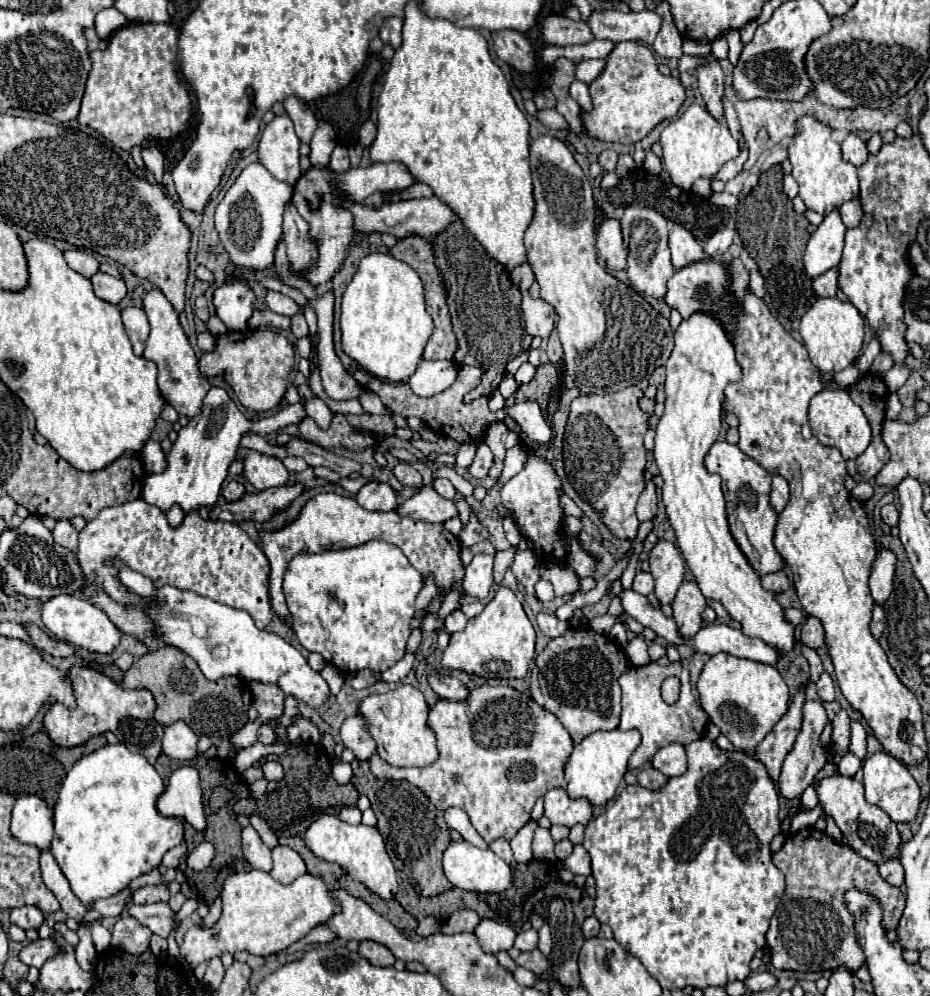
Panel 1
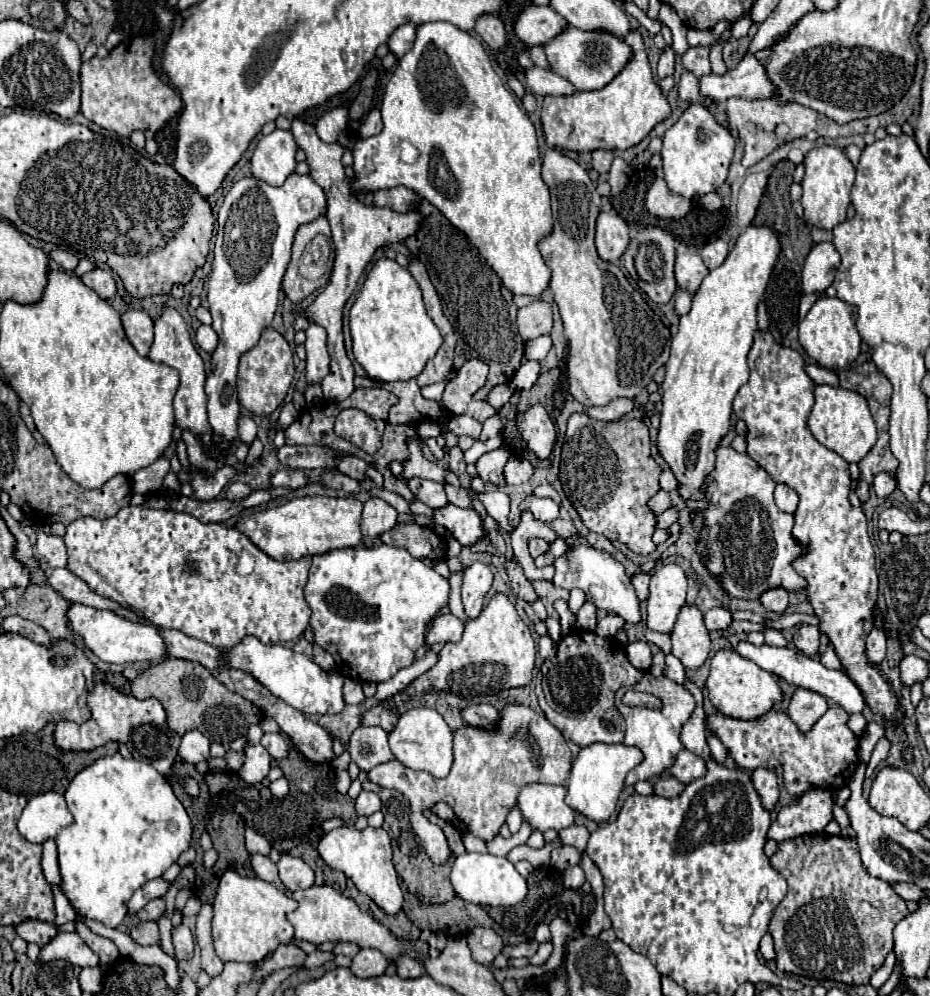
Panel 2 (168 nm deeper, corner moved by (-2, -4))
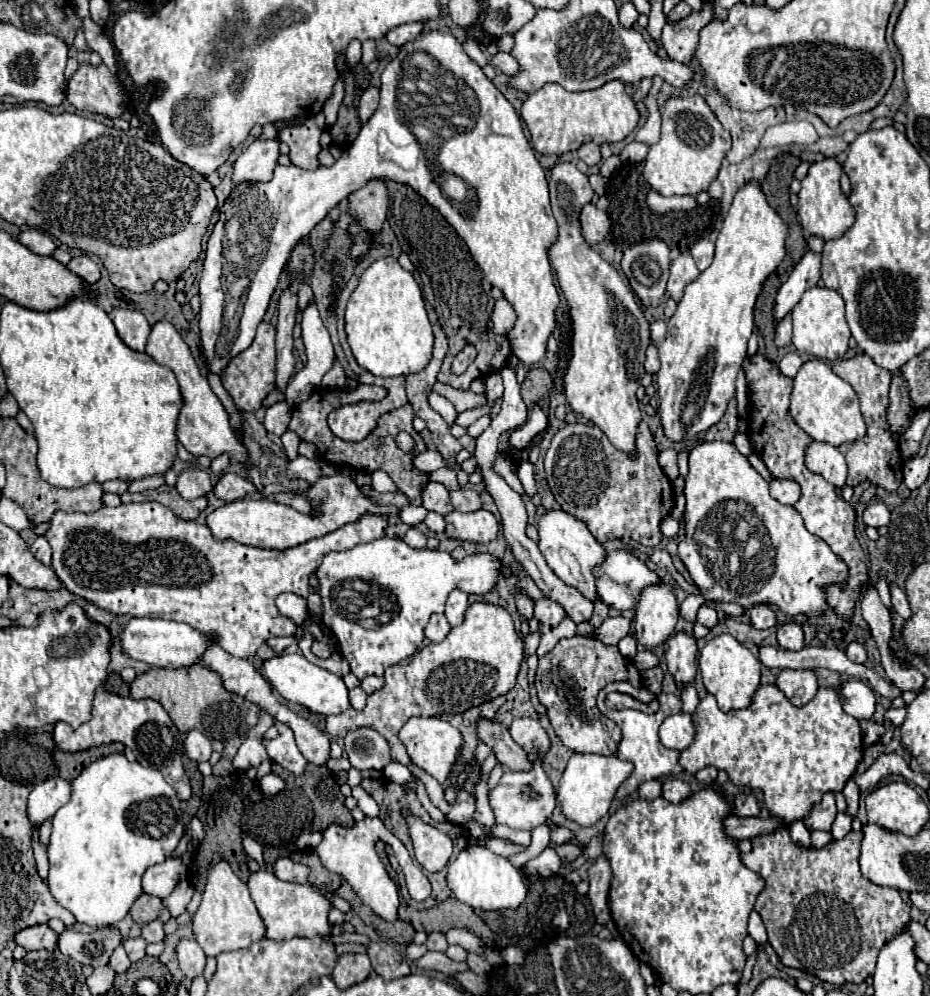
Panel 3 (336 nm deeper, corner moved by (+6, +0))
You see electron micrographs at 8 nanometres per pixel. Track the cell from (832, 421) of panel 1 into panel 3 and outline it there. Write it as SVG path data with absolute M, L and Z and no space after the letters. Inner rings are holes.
M821 360L805 362L797 372L797 376L793 378L791 416L813 440L831 446L841 446L845 442L861 440L867 432L855 390L837 374L833 374L831 366Z

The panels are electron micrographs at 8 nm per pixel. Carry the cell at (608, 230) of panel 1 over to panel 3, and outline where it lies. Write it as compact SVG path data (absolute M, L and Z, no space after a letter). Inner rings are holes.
M585 204L581 210L581 230L583 238L593 246L611 236L611 222L609 216L595 208L595 204Z

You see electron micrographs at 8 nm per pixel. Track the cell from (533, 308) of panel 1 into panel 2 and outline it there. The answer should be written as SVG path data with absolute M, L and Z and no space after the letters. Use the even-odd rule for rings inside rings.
M535 300L529 306L519 308L517 312L517 330L525 342L549 334L551 326L553 326L551 306L545 300Z

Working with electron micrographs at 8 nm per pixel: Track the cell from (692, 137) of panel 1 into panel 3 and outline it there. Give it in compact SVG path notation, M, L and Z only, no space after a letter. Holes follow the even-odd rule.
M701 94L667 100L661 116L663 116L661 140L649 148L643 178L661 196L673 194L697 196L699 192L707 190L707 186L715 180L719 166L727 150L731 148L729 132L725 132L725 128L713 116L711 108L707 106Z

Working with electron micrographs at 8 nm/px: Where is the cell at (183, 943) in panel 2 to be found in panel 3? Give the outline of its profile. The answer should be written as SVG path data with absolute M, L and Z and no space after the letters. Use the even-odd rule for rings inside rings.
M181 938L175 952L177 952L177 958L179 958L179 966L181 966L181 970L187 978L193 980L195 976L199 976L203 972L207 956L195 940Z

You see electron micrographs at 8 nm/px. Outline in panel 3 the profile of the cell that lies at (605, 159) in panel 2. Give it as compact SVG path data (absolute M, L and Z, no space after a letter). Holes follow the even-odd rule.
M593 142L583 144L583 146L577 150L577 154L579 154L579 158L581 158L587 166L597 166L597 164L601 162L601 150L599 150L599 146L593 144Z

